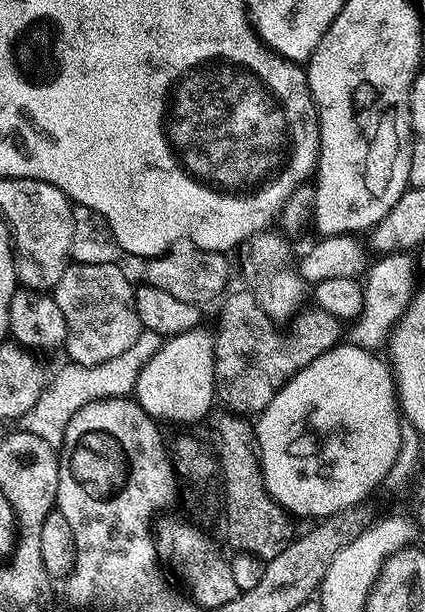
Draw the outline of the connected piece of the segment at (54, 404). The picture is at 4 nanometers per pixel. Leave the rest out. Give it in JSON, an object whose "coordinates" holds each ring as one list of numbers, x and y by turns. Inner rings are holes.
{"coordinates":[[142,330,141,336,121,356,103,361,88,367,72,361,66,362,66,367,61,367,57,372,52,372,51,378,46,382,39,401,25,415,19,419,20,426,27,433,35,433,35,437,43,437,47,445,54,449,60,448,67,425,83,405,95,402,96,399,120,399,129,397,137,390,137,378,139,373,155,357,155,353,161,348,162,336]]}

